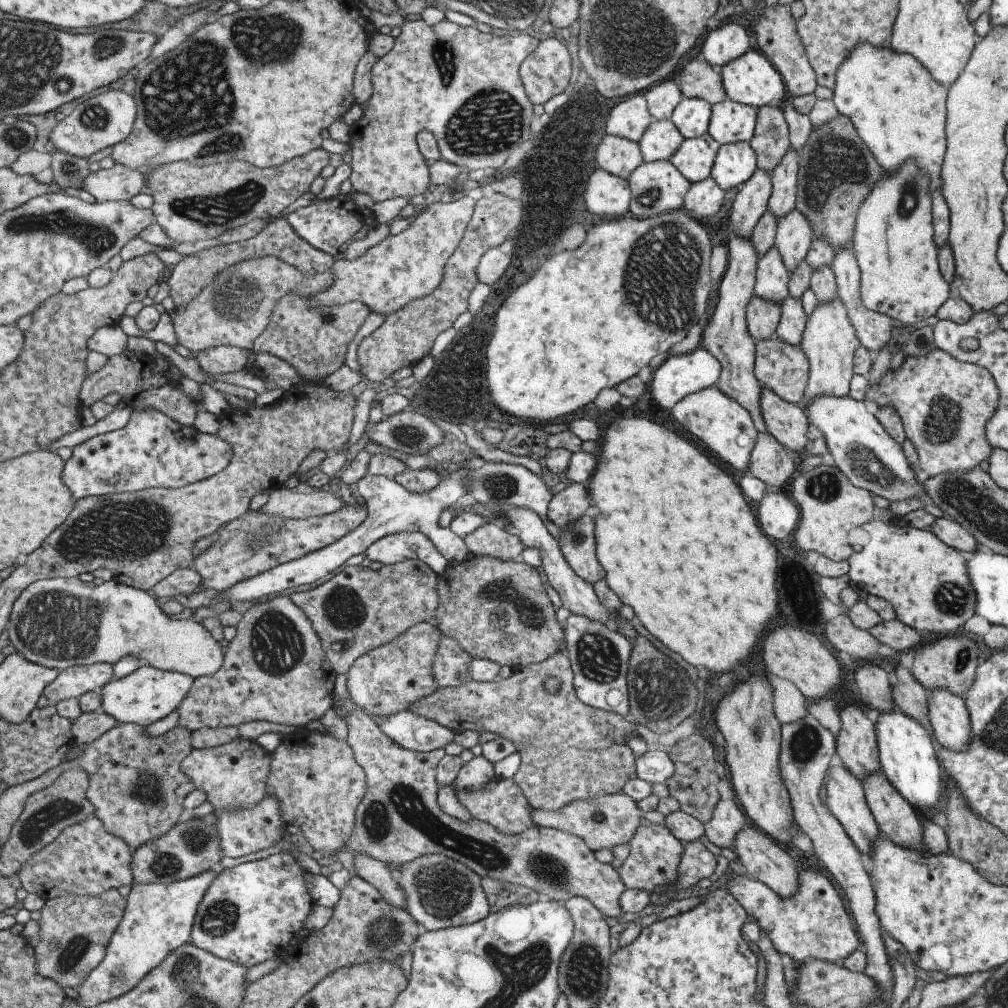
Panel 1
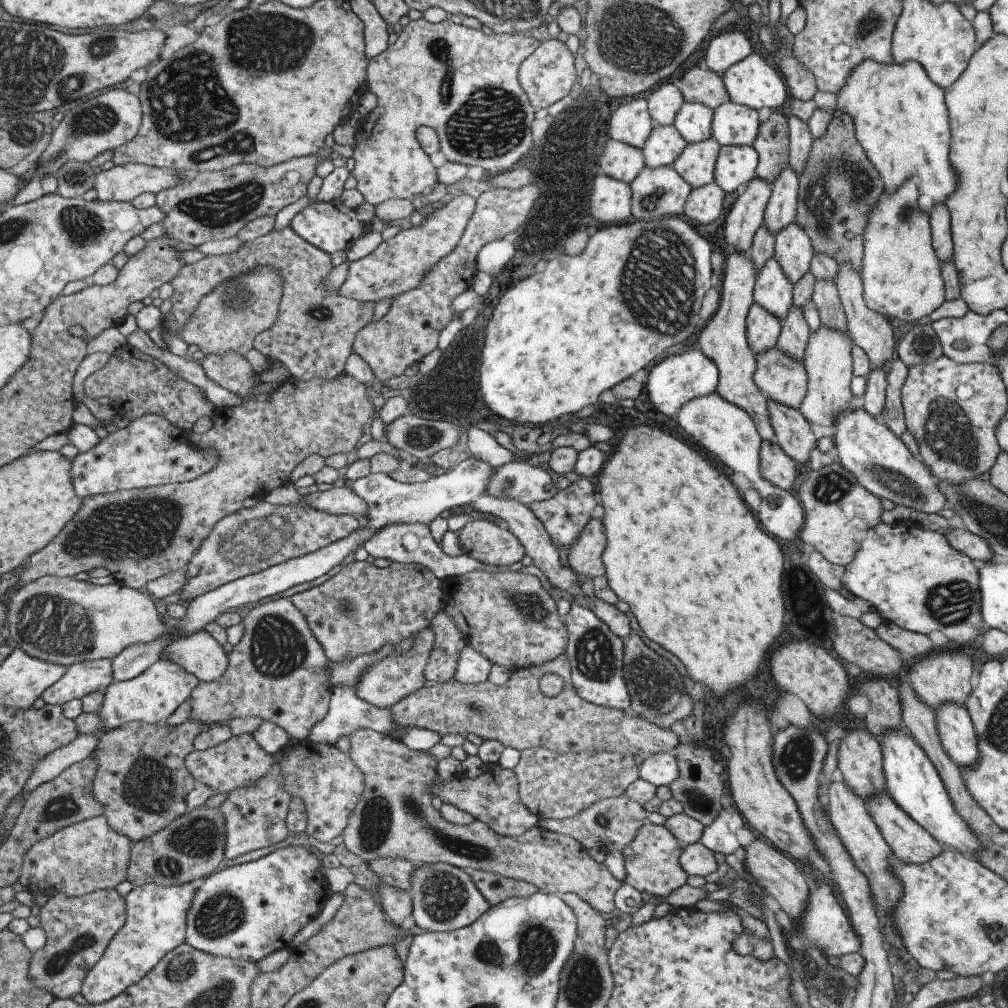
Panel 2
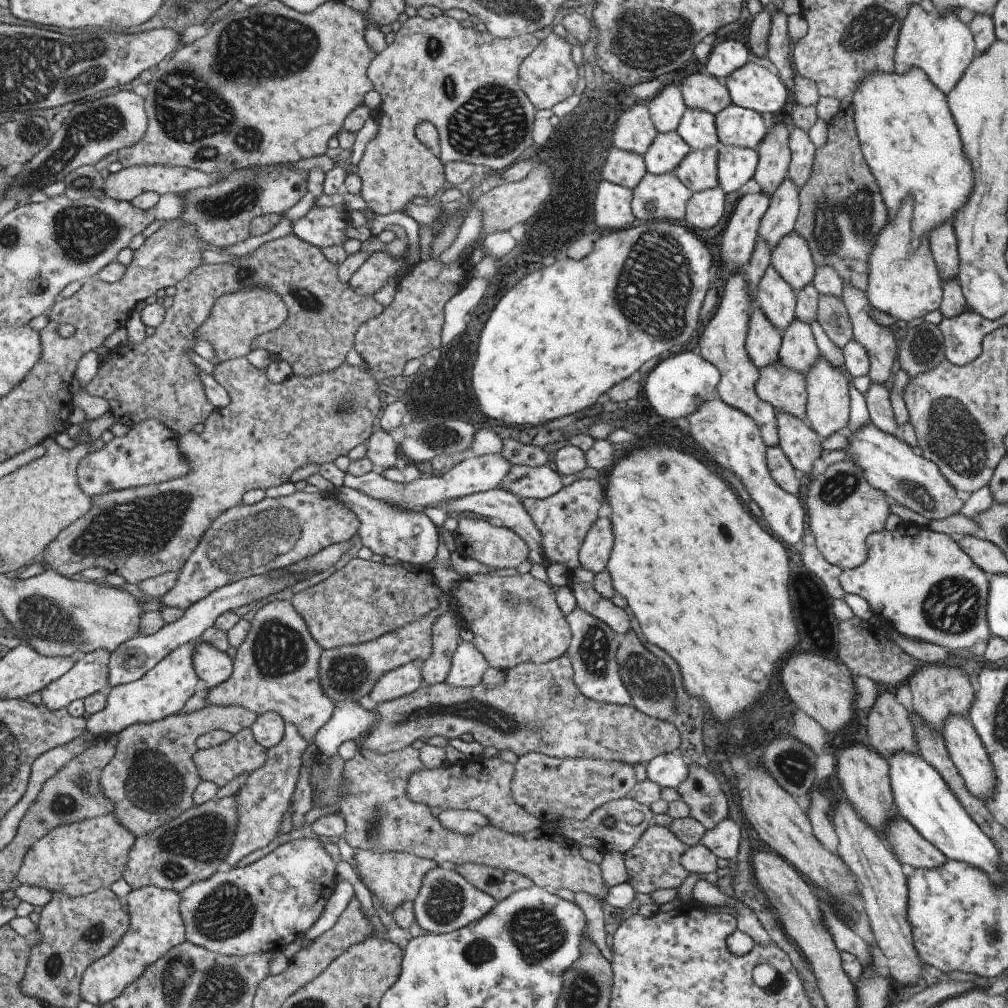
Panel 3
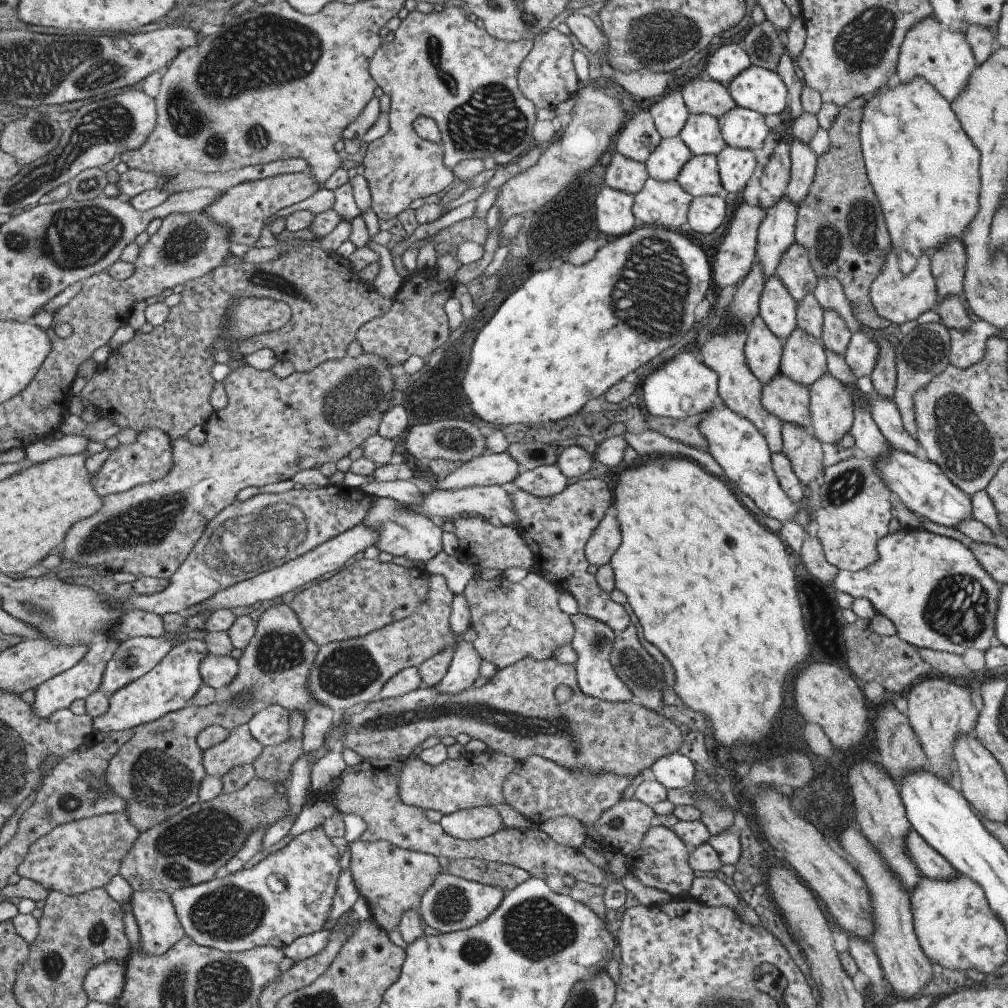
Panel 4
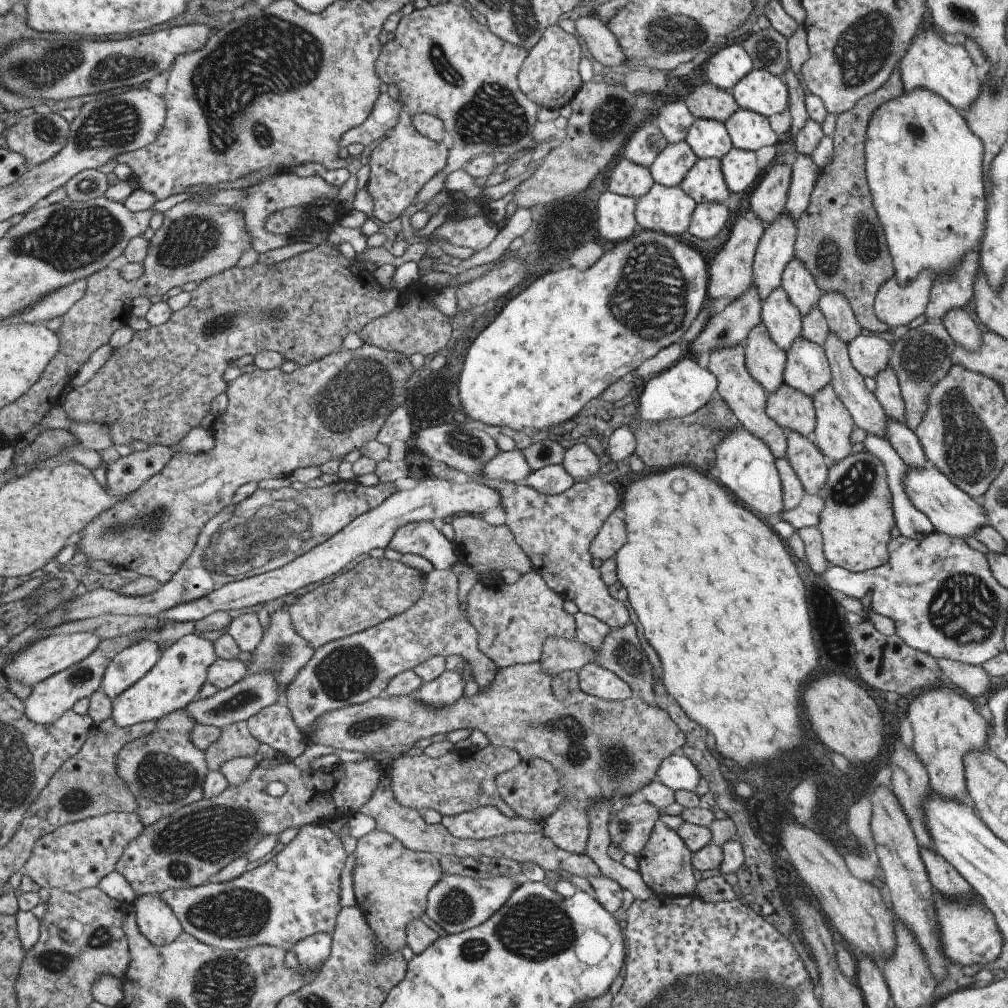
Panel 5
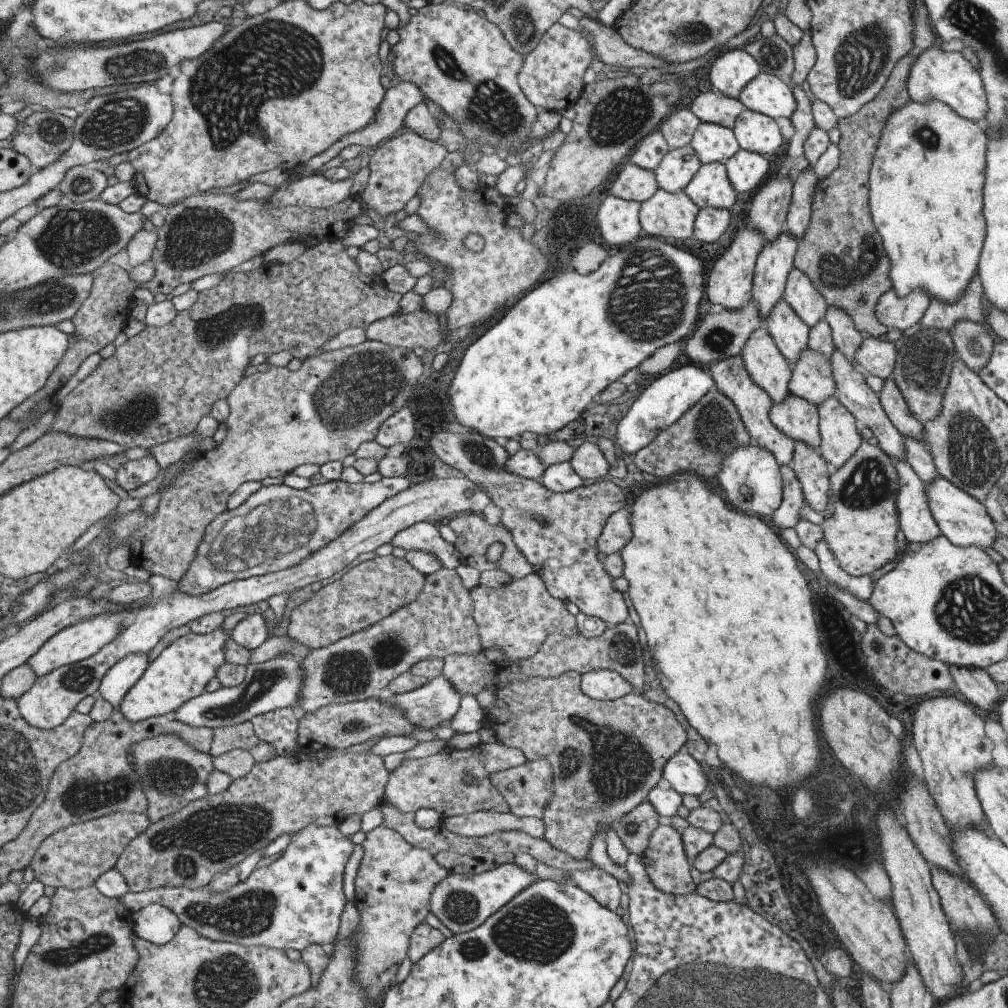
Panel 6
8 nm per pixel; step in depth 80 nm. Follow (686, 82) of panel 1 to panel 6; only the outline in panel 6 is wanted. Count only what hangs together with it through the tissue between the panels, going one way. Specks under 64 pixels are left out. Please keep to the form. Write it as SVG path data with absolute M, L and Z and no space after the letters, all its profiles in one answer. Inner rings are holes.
M706 88L691 100L687 108L700 122L720 124L731 129L732 122L744 106L737 99Z

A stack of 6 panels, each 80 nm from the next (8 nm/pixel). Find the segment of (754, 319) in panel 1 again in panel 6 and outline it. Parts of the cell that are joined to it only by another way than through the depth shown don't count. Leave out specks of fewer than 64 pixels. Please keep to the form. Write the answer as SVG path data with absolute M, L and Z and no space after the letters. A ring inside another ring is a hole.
M766 327L755 329L740 350L749 378L762 388L773 403L788 395L789 362L776 349Z

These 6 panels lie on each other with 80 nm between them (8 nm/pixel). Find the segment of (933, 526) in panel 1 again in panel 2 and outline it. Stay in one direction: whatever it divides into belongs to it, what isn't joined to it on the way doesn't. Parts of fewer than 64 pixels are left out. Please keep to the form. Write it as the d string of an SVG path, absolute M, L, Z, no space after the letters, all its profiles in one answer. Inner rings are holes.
M963 528L945 529L943 536L951 548L968 556L975 564L993 559L987 543Z

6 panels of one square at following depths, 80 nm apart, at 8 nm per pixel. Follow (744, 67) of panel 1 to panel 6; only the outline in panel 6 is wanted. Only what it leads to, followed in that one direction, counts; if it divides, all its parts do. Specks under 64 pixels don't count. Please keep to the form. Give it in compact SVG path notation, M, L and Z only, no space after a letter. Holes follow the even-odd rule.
M757 73L739 91L737 100L749 109L769 118L790 118L796 102L792 90L774 74Z

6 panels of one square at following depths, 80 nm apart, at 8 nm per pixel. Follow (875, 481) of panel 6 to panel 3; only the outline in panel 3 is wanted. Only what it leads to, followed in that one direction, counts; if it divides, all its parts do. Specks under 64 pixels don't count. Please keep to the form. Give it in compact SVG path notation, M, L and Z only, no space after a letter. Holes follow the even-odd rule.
M849 459L827 465L825 471L813 476L805 492L805 508L807 508L807 528L813 535L814 545L821 556L841 570L855 568L866 559L866 538L869 533L880 531L888 517L886 496L867 484L862 470Z

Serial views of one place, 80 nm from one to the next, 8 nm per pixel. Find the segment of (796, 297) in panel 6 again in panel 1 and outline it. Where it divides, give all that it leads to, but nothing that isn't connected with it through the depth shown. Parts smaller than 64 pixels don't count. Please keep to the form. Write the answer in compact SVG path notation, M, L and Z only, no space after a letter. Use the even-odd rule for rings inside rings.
M793 207L776 222L775 248L779 251L785 268L790 272L806 258L813 234L803 213Z

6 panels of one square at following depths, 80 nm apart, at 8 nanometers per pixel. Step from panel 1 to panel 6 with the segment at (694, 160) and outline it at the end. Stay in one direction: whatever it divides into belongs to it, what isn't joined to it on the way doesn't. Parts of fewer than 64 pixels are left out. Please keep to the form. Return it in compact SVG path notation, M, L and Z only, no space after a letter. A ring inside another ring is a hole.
M700 164L682 191L700 209L703 207L730 210L736 192L728 181L724 164Z

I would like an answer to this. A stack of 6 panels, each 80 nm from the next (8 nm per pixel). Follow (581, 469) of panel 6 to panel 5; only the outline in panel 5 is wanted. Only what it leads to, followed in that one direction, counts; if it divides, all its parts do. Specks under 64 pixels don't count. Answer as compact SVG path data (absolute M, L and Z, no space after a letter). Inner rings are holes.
M577 443L564 450L561 466L573 478L587 478L599 475L598 456L593 454L585 443Z

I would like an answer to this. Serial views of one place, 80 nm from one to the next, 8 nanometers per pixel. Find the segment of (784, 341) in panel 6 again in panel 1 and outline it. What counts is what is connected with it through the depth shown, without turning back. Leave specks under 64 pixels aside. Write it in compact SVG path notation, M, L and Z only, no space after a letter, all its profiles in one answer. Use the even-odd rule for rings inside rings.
M771 245L756 260L754 294L762 299L775 301L780 306L780 302L788 295L789 275L779 251L775 245Z

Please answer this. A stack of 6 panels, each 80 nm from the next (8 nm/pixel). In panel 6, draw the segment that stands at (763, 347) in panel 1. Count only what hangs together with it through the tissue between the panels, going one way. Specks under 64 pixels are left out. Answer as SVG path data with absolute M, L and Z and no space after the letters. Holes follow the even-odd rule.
M789 393L781 402L772 403L768 417L771 424L791 440L817 449L820 438L815 405Z

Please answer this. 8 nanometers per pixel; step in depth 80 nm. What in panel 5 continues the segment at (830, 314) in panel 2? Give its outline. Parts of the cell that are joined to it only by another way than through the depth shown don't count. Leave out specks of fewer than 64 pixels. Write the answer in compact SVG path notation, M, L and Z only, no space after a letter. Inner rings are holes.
M827 331L821 347L824 350L830 368L830 385L834 388L844 407L849 411L855 426L867 433L885 437L887 416L883 412L879 402L877 402L874 393L869 392L863 384L864 377L851 366L848 359L846 342L843 342L834 332Z

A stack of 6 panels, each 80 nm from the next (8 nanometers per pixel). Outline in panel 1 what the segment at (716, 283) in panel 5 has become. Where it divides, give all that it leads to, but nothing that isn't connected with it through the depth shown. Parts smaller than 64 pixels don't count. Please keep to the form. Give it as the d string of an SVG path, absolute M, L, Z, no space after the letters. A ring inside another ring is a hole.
M755 169L742 184L732 202L728 230L740 237L749 237L759 217L766 211L771 194L770 175Z

